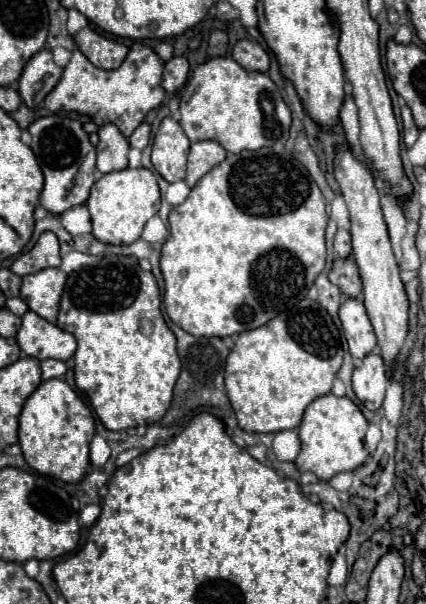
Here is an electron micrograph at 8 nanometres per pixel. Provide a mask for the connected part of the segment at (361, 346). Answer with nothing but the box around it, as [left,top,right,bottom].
[339,298,377,360]

